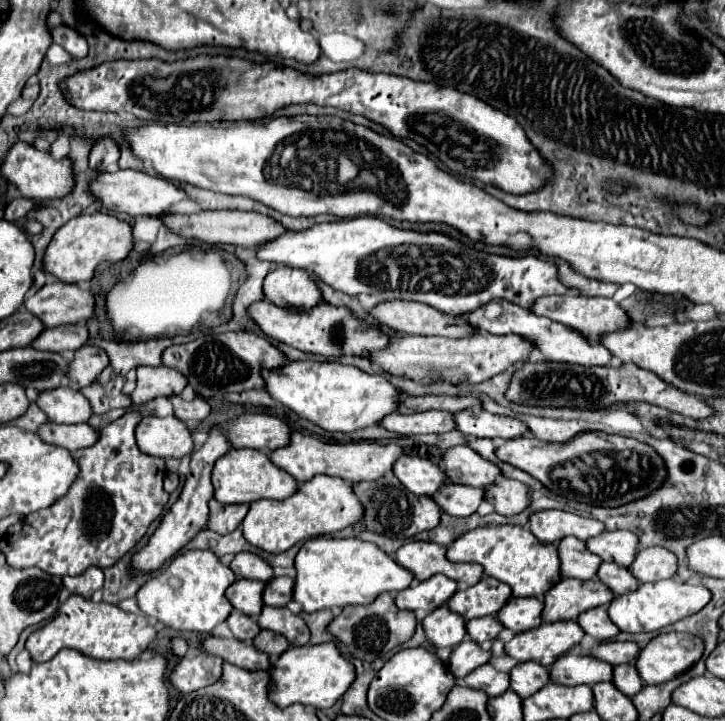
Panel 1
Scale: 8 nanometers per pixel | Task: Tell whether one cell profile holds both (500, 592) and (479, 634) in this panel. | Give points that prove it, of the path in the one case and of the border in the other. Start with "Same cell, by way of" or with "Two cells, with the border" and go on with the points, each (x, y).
Two cells, with the border (466, 622), (470, 621), (471, 619), (476, 619), (477, 617), (486, 617), (489, 615), (496, 616)

